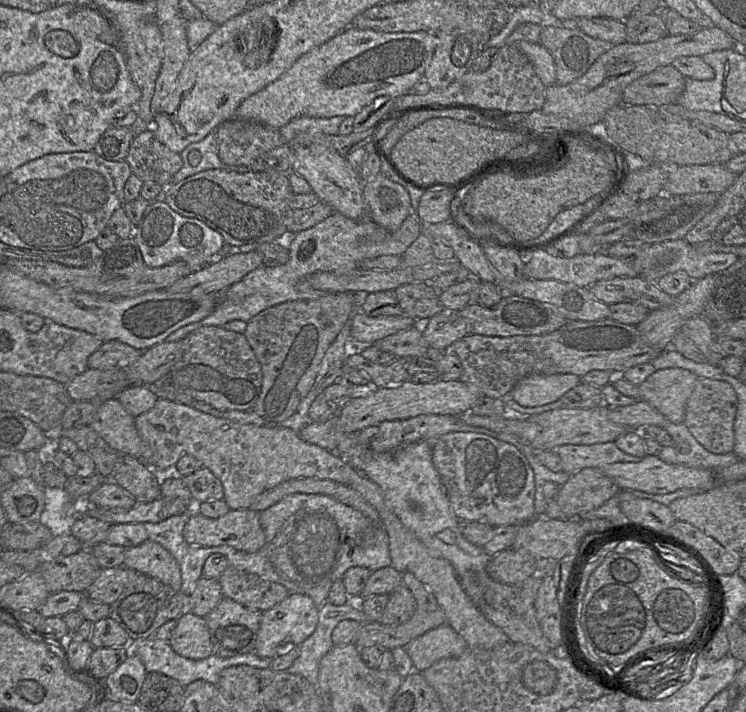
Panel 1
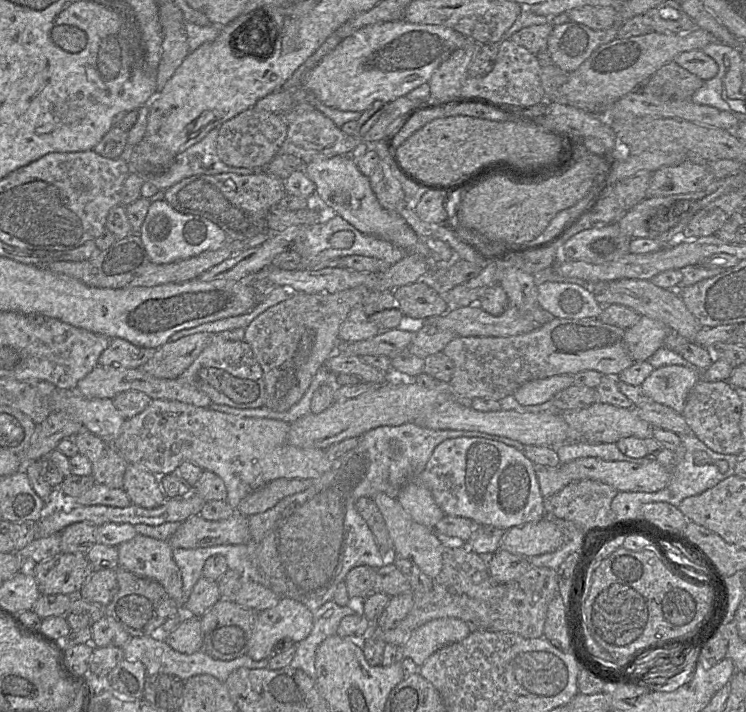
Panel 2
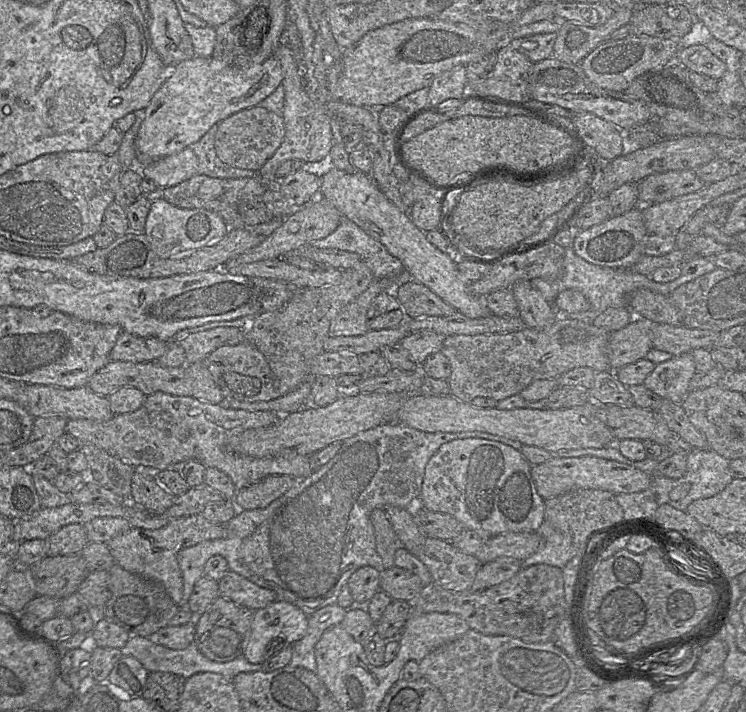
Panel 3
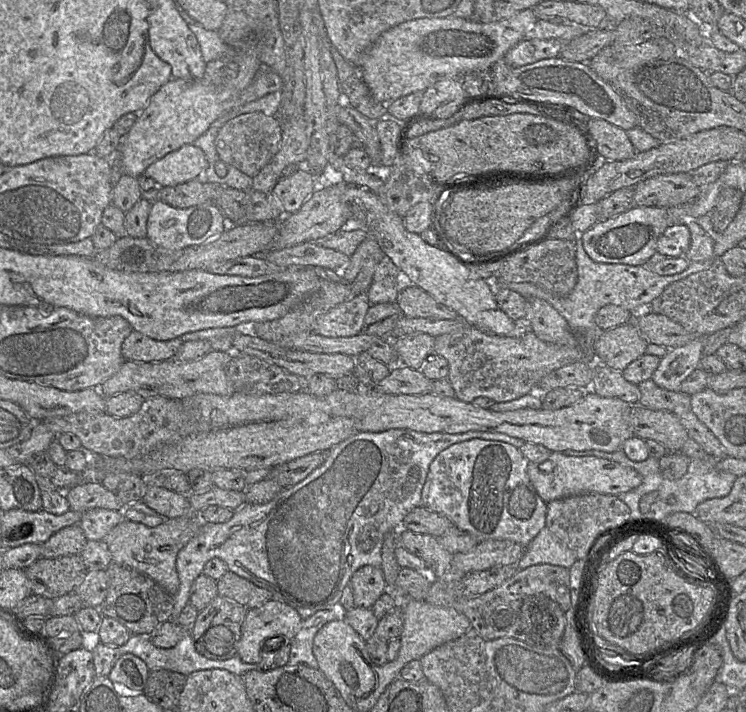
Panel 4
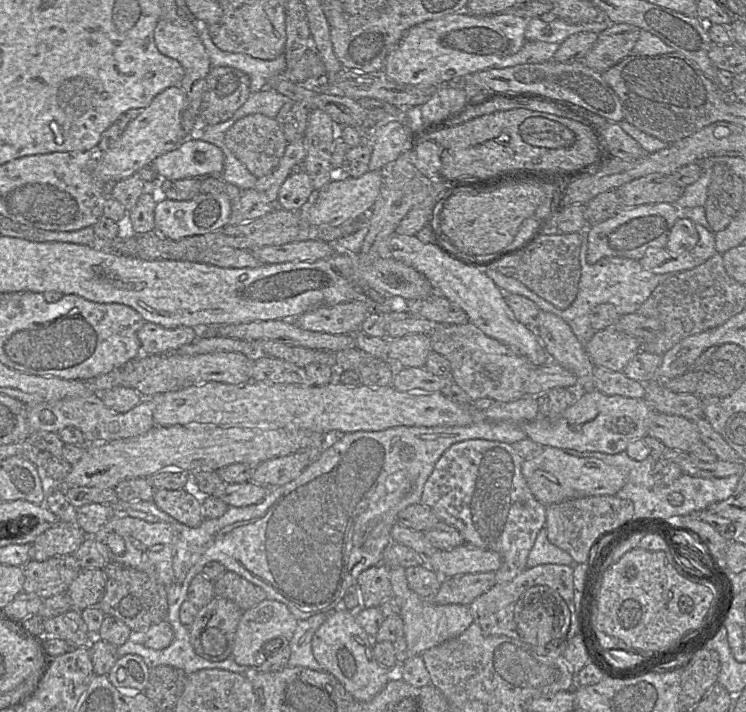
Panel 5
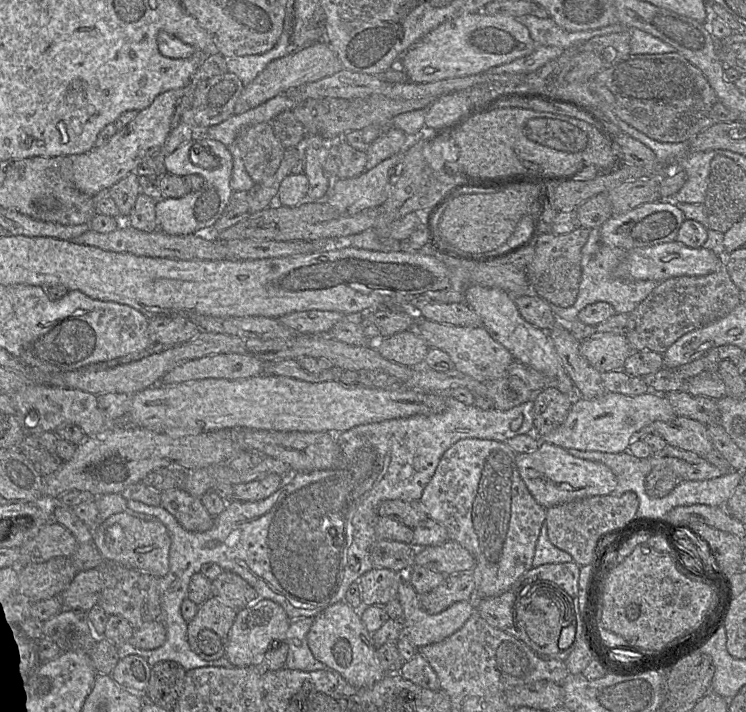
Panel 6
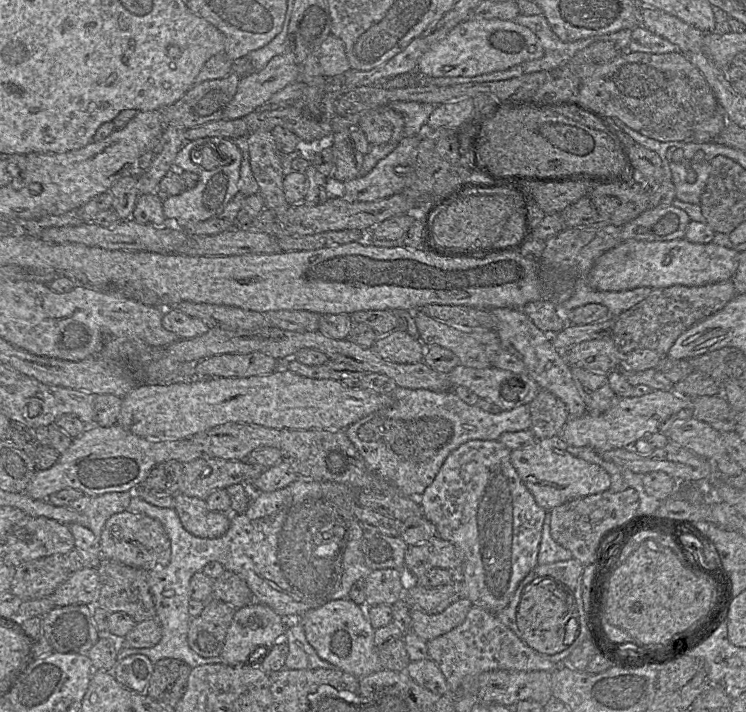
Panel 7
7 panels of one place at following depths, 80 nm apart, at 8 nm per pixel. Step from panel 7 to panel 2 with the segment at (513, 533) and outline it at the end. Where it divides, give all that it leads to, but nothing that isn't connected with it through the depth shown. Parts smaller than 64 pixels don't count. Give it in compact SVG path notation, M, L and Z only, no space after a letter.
M455 437L441 442L419 476L445 515L468 518L480 526L504 530L545 516L536 466L523 451L482 437Z

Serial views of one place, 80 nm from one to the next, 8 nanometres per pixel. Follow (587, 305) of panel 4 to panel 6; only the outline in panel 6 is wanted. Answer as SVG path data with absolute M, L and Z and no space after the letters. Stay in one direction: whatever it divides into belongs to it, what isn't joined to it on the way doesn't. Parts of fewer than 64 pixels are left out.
M599 228L589 230L587 240L581 249L581 280L576 301L568 308L549 304L555 317L570 326L571 332L575 326L583 325L578 321L578 313L587 305L595 302L607 302L614 308L617 314L629 314L660 283L653 280L622 280L615 278L613 271L625 257L626 252L625 250L602 244Z

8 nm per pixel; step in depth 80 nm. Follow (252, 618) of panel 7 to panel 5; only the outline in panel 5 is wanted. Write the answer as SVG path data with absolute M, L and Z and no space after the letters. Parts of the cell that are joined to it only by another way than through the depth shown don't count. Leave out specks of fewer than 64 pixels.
M265 599L258 605L243 611L238 623L231 657L239 665L246 667L261 664L265 645L272 640L287 640L293 636L298 620L289 611L287 606L280 601Z

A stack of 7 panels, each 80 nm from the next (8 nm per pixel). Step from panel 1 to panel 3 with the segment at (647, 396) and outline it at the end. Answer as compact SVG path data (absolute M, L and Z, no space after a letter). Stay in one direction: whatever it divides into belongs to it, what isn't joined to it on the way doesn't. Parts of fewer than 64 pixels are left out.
M684 353L656 364L643 384L664 399L682 403L690 391L690 380L695 373L691 354Z

